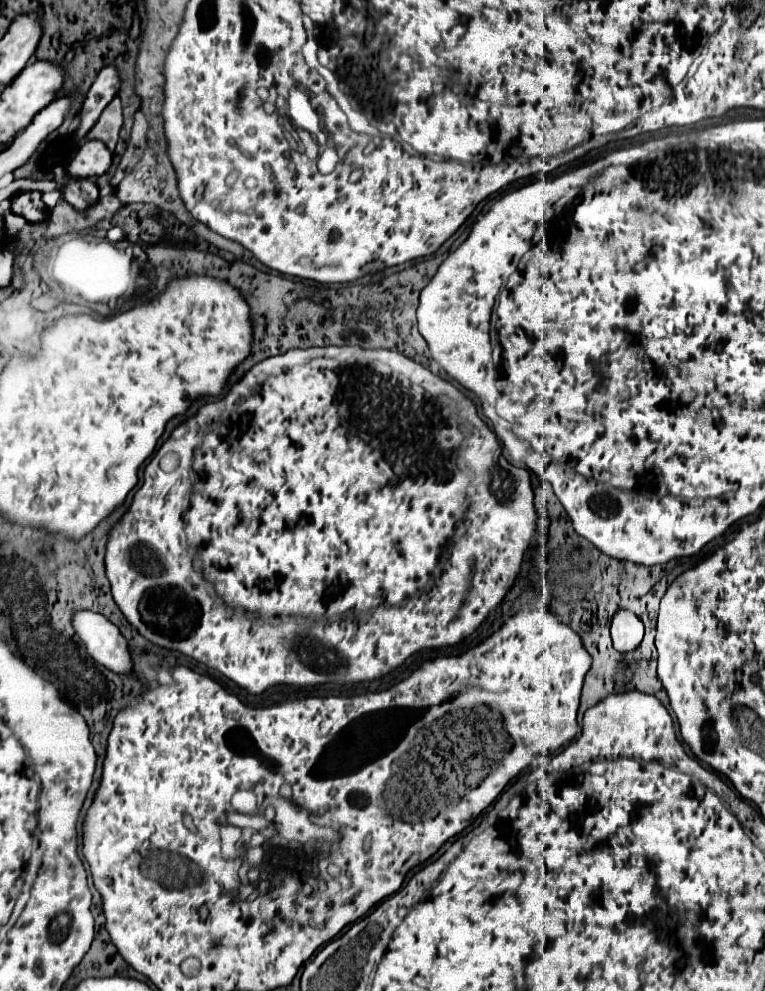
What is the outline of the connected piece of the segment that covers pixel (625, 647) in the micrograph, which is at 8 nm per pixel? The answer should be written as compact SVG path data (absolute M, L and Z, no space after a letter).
M619 609L611 619L611 639L613 647L621 653L637 649L643 639L641 619L629 609Z

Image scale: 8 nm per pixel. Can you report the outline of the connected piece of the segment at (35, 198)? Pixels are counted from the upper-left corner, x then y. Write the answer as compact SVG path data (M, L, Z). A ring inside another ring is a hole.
M23 191L11 197L11 211L25 217L29 223L43 221L47 217L47 207L41 201L39 191Z

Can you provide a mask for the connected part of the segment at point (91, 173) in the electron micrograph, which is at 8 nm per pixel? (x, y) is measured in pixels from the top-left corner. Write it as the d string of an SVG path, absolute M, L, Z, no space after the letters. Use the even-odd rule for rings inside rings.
M87 141L69 163L69 173L77 177L99 177L111 165L111 151L103 141Z

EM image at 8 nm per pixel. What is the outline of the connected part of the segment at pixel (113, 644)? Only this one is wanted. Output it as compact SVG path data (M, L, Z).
M75 611L71 617L73 629L87 653L115 673L131 673L131 655L127 641L105 615L93 611Z

